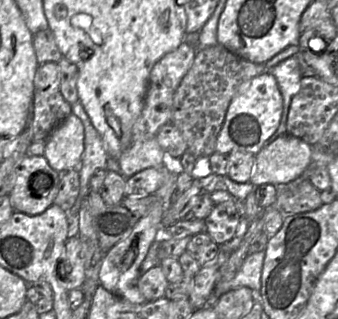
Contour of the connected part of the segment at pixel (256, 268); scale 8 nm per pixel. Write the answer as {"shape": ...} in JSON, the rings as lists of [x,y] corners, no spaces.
{"shape":[[[265,251],[248,254],[241,268],[230,280],[220,280],[214,288],[214,296],[220,297],[228,291],[238,287],[248,287],[254,293],[261,289],[262,268]]]}

